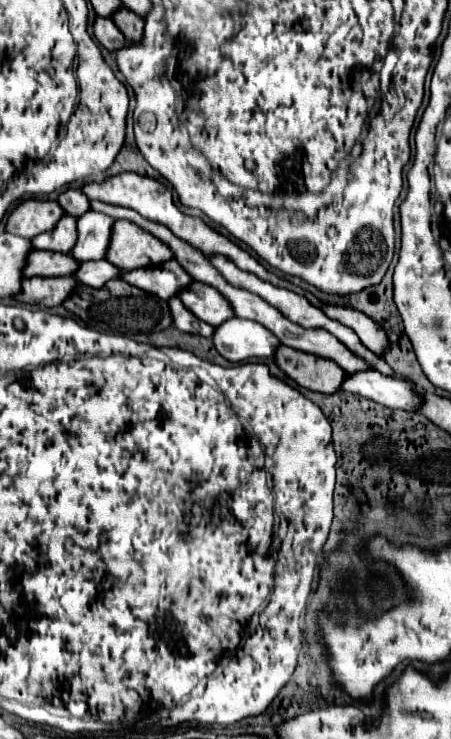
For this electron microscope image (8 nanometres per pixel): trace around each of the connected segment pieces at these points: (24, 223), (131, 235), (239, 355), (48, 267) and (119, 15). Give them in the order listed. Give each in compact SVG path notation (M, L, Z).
M24 200L20 202L6 222L6 232L32 240L42 232L50 232L64 210L56 200Z
M116 220L112 238L106 250L106 260L116 268L128 272L142 266L154 266L172 258L172 252L152 234L140 230L128 220Z
M230 318L228 322L216 326L212 334L216 352L230 360L240 362L246 358L270 358L272 350L280 344L264 326L252 320Z
M32 250L26 258L24 278L32 276L68 276L76 270L78 262L70 254L52 254L42 250Z
M120 8L116 10L112 16L112 22L120 28L120 32L126 36L126 40L138 42L142 38L142 28L144 28L144 18L140 18L138 14L134 14L128 8Z

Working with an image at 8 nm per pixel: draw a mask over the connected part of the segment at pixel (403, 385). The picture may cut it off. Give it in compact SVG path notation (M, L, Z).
M376 370L348 374L342 382L342 390L370 398L386 408L400 408L408 412L414 412L414 408L420 404L420 398L410 394L412 384L408 380L384 378Z

